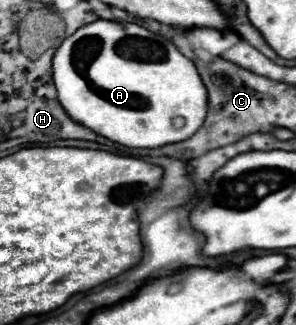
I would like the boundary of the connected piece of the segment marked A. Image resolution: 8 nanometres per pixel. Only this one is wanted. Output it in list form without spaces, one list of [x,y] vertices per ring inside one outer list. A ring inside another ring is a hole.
[[[96,20],[82,26],[60,44],[52,58],[52,70],[58,100],[66,114],[92,132],[128,148],[160,148],[182,142],[184,138],[190,138],[206,118],[208,96],[196,66],[168,38],[134,22],[122,24],[112,20]],[[178,116],[186,120],[182,128],[172,126]]]

